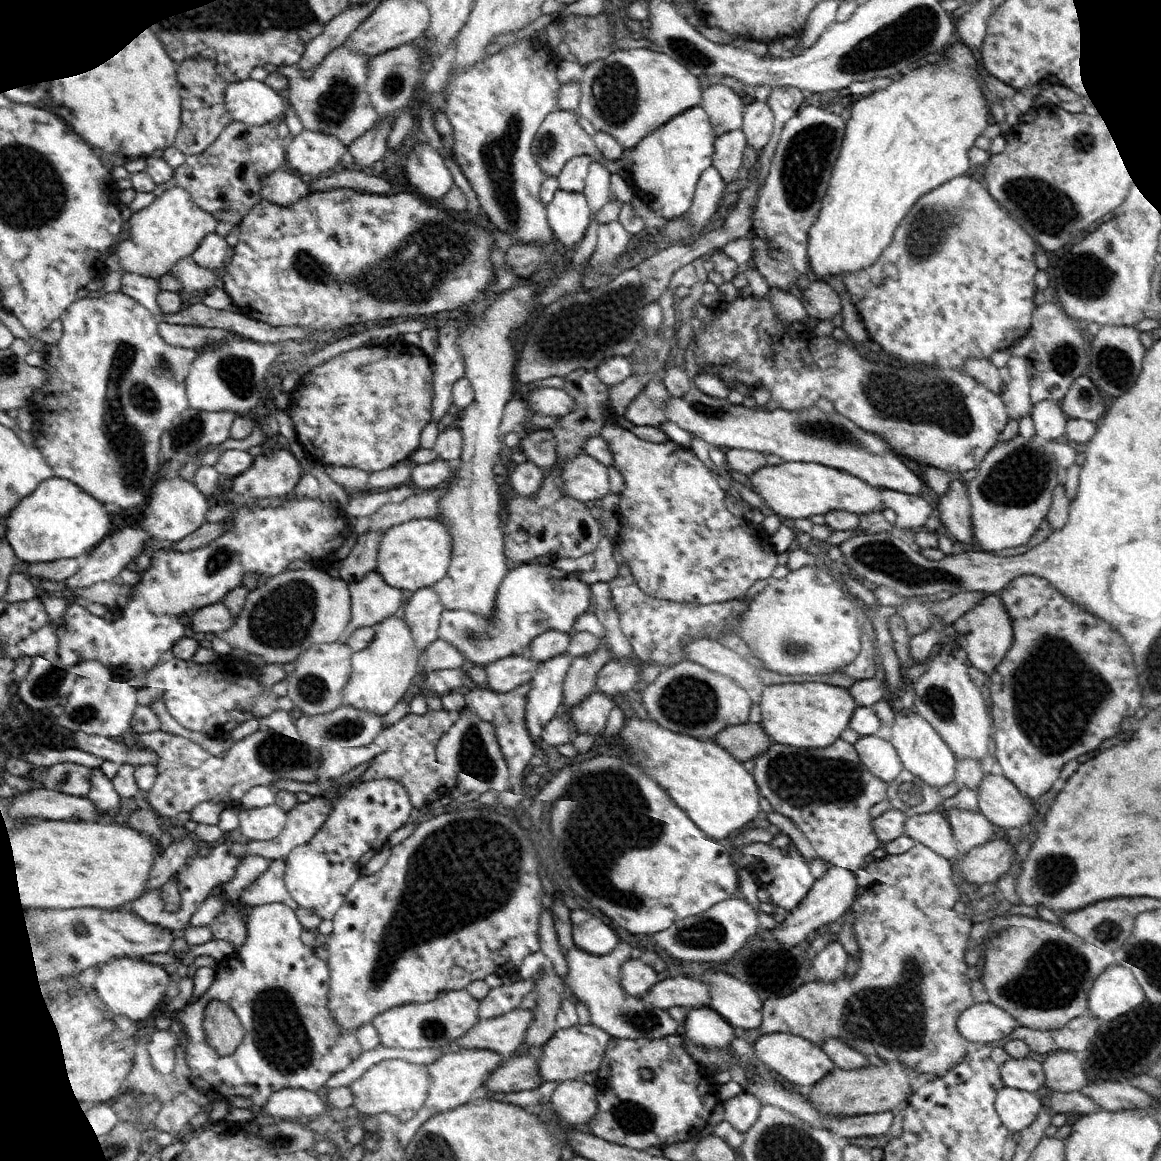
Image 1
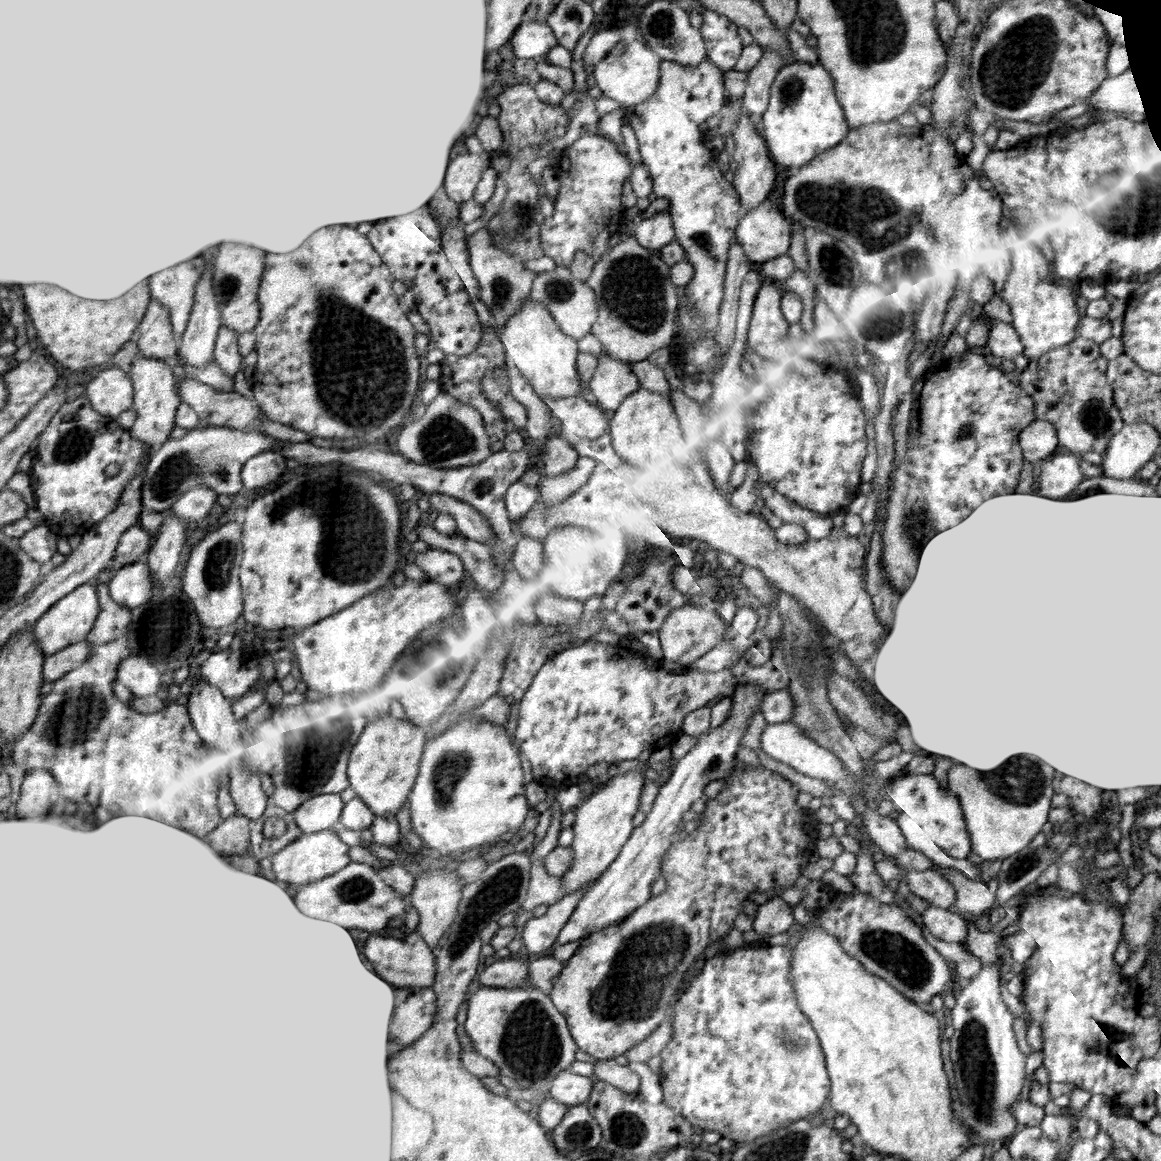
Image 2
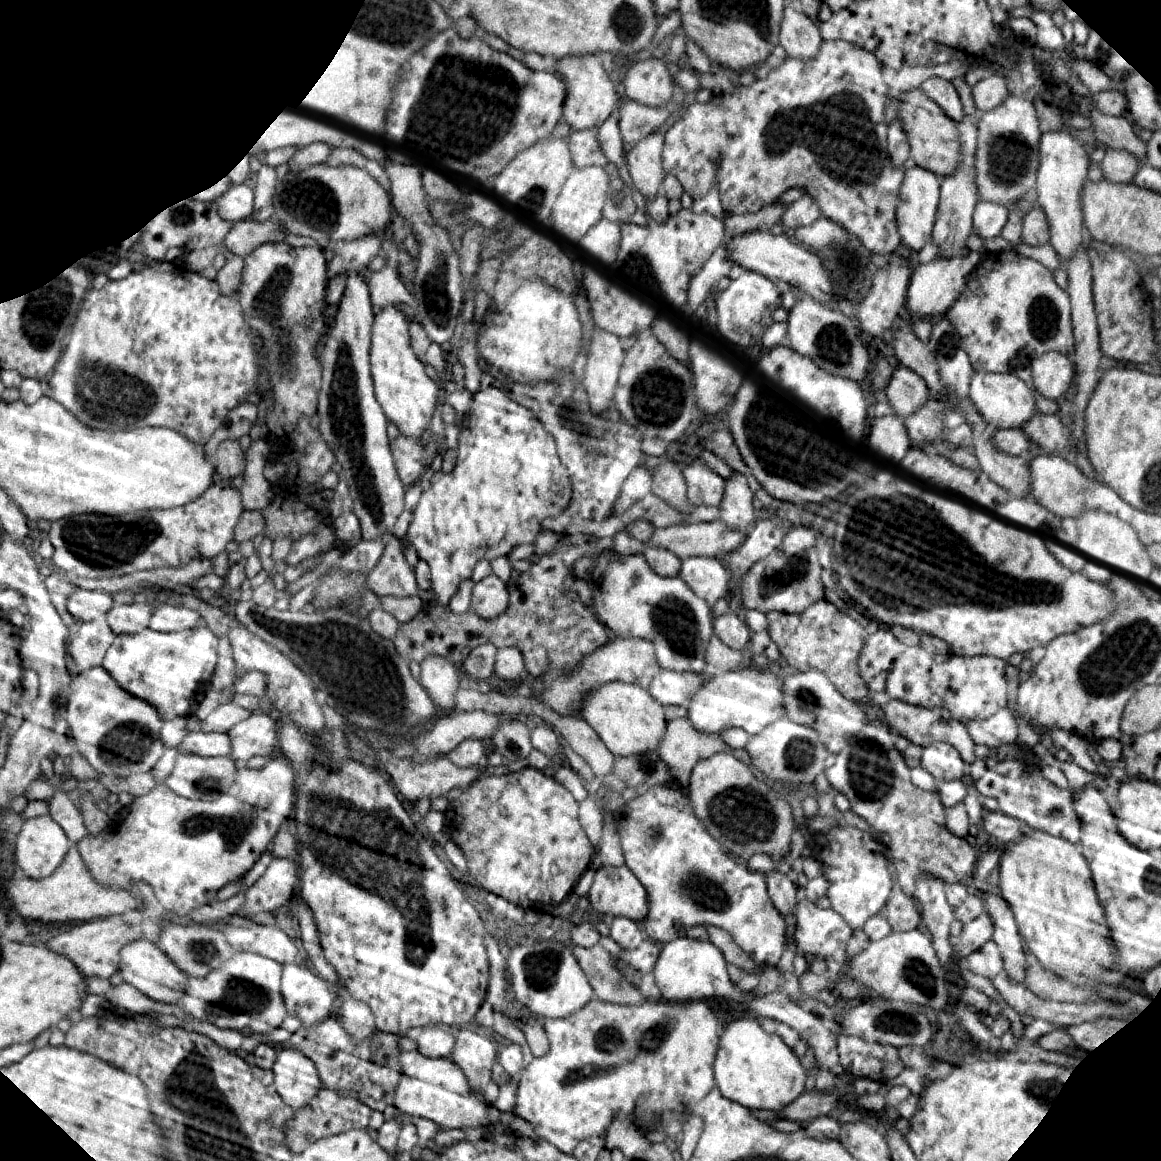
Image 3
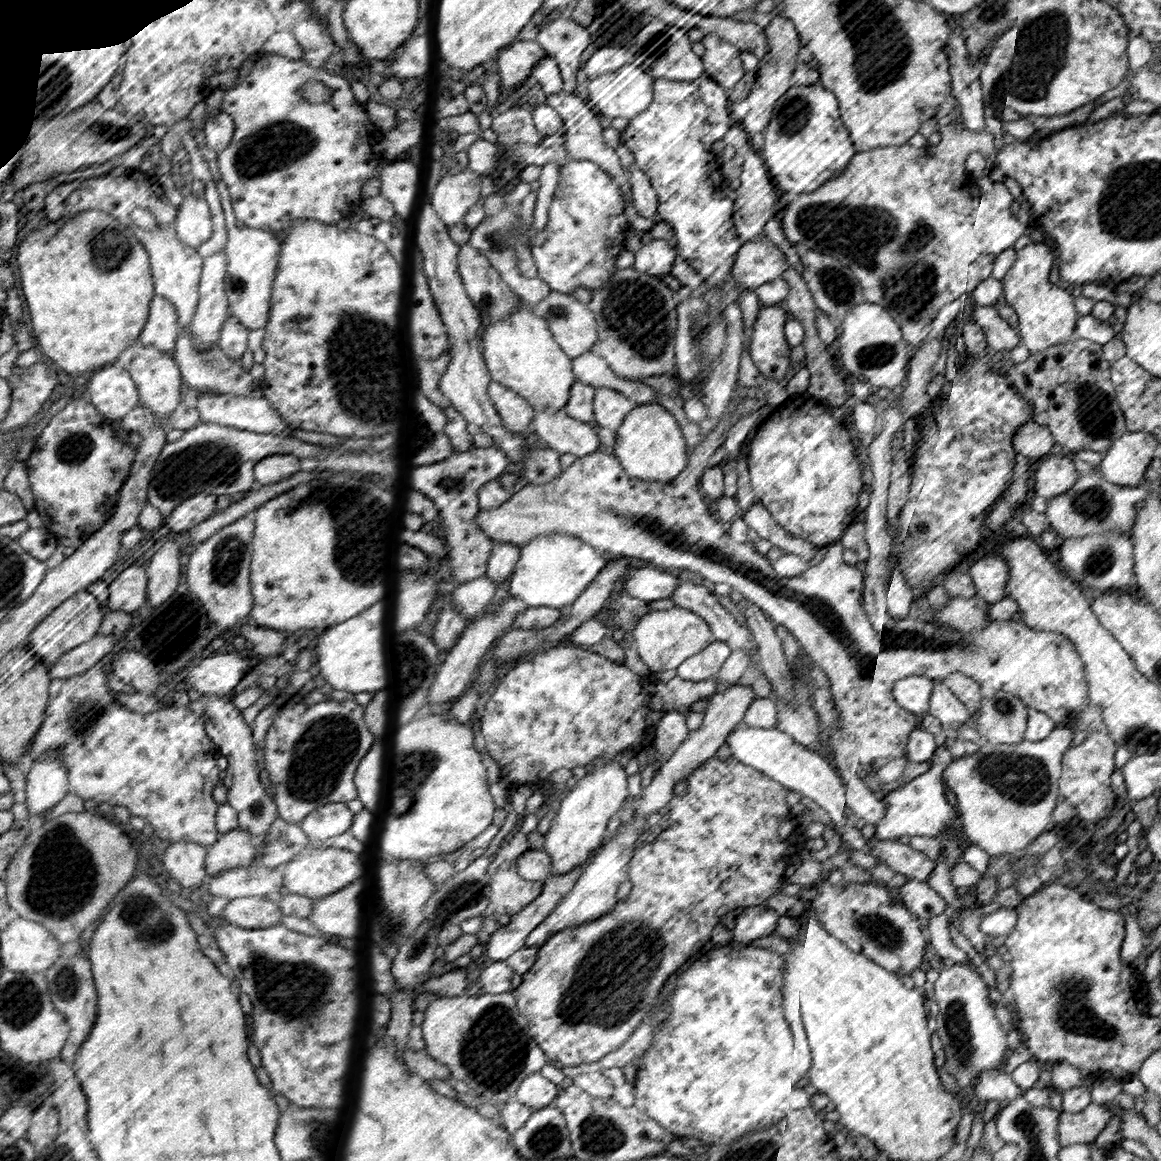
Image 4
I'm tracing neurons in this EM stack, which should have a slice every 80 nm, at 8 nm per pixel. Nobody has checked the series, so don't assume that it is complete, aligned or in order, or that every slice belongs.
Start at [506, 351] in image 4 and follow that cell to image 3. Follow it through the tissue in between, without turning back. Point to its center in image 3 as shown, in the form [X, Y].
[751, 699]

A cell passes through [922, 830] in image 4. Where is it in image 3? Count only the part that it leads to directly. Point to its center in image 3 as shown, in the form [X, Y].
[164, 669]

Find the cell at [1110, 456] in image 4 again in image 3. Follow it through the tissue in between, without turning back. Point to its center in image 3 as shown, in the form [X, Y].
[294, 1076]

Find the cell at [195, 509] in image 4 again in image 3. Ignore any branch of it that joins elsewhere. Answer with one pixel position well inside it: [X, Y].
[907, 393]

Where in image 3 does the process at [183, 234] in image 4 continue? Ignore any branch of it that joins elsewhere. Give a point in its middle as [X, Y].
[1109, 551]

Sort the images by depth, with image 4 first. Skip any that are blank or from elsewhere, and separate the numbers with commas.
4, 2, 1, 3

